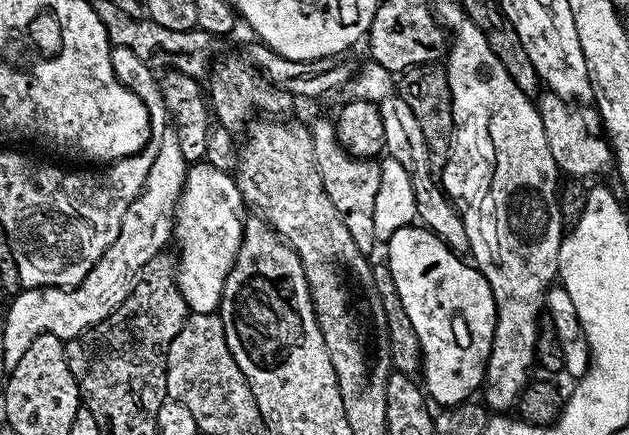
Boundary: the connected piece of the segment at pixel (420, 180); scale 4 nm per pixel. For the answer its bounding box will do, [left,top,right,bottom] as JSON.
[378,97,469,256]

